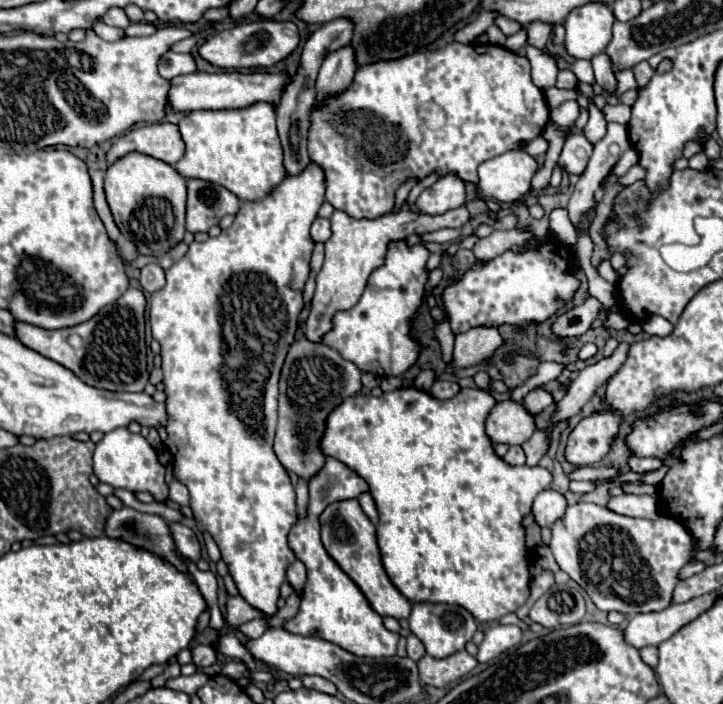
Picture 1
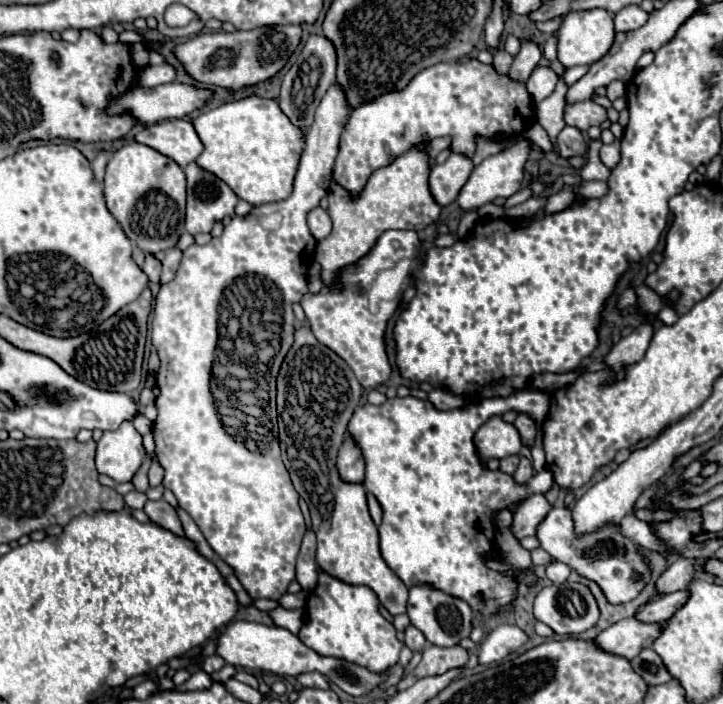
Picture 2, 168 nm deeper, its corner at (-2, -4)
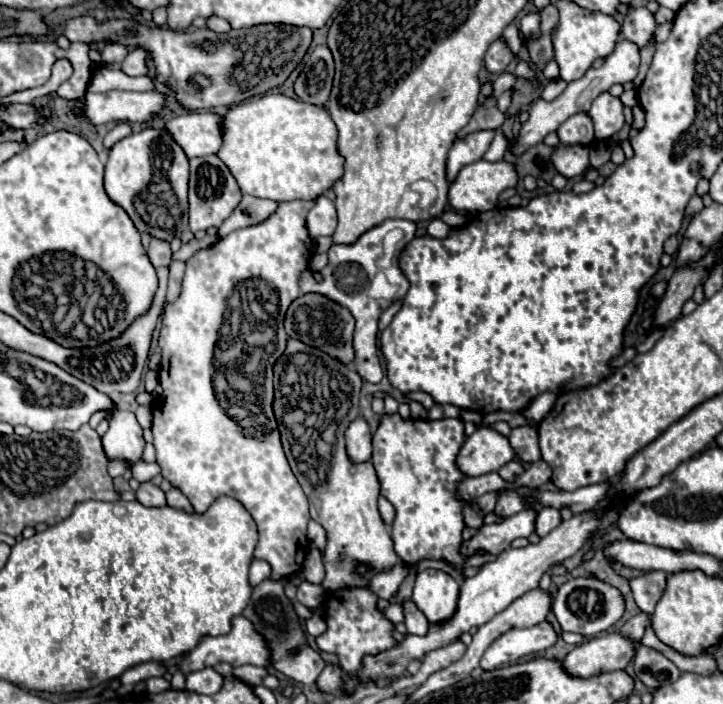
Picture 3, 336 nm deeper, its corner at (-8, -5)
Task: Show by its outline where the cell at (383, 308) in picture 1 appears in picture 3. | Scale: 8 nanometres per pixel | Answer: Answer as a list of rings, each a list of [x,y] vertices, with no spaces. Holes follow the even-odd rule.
[[[388,219],[382,221],[380,225],[364,231],[352,245],[332,245],[328,249],[328,265],[320,271],[322,273],[322,281],[314,279],[314,271],[312,269],[304,269],[304,273],[300,273],[300,291],[302,293],[322,293],[328,299],[346,305],[350,309],[350,313],[356,319],[356,331],[354,331],[354,349],[356,349],[356,371],[360,373],[362,379],[370,381],[370,383],[378,383],[384,373],[376,355],[376,333],[378,333],[378,317],[384,311],[384,307],[372,299],[368,299],[366,291],[364,291],[364,275],[368,279],[372,279],[378,273],[376,267],[376,257],[382,253],[382,239],[388,231],[392,229],[402,229],[406,237],[414,237],[416,233],[416,225],[412,221],[406,219]]]

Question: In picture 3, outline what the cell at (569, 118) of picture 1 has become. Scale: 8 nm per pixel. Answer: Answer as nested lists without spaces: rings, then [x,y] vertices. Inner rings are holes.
[[[604,91],[592,101],[590,117],[594,121],[596,141],[606,141],[624,125],[624,103],[618,97]]]

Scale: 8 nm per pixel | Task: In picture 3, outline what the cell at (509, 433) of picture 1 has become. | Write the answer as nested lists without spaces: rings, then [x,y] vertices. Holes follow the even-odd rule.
[[[476,429],[460,447],[456,467],[466,477],[478,477],[498,471],[502,465],[514,459],[514,449],[508,439],[494,429]]]

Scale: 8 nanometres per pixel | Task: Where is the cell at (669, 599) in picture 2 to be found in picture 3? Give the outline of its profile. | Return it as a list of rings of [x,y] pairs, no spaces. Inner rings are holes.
[[[638,613],[638,615],[634,615],[632,619],[628,619],[628,621],[620,627],[620,635],[624,635],[624,637],[628,637],[630,641],[638,643],[638,641],[642,639],[644,629],[646,629],[648,623],[650,623],[650,615]]]

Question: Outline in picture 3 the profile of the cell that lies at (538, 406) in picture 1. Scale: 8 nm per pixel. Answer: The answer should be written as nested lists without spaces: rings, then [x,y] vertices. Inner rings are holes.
[[[516,427],[512,429],[508,437],[514,453],[526,461],[534,463],[540,459],[540,447],[538,447],[538,431],[534,427]]]

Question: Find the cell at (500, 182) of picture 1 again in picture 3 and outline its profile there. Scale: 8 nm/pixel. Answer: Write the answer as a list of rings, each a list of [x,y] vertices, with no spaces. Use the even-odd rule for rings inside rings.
[[[484,159],[470,163],[466,167],[460,169],[460,173],[456,175],[456,179],[450,183],[448,189],[448,203],[452,209],[456,211],[468,211],[468,213],[482,213],[482,211],[490,211],[498,205],[498,195],[508,189],[514,187],[518,181],[516,171],[512,167],[512,163],[506,161],[498,161],[498,163],[488,163]]]

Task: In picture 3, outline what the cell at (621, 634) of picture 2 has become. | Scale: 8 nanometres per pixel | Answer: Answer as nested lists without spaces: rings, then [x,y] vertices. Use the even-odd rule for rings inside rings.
[[[606,633],[574,647],[562,659],[562,667],[572,677],[596,677],[600,673],[624,669],[634,657],[636,647],[638,643],[632,643],[620,633]]]

